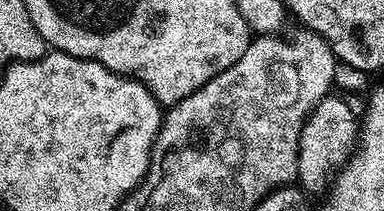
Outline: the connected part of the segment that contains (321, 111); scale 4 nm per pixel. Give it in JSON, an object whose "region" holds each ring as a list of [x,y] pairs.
{"region":[[[329,95],[316,105],[308,117],[299,136],[297,182],[307,194],[327,190],[331,178],[342,169],[353,156],[359,142],[358,115],[345,102],[345,98]]]}

